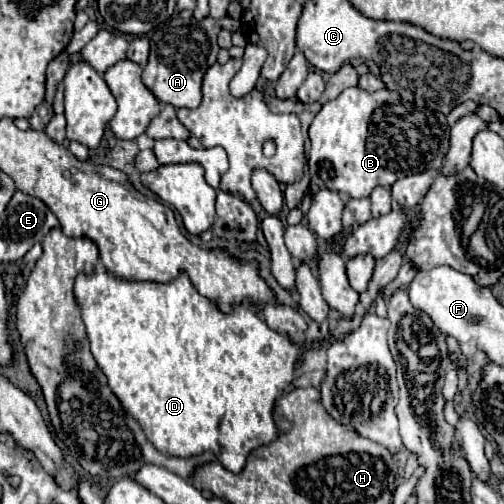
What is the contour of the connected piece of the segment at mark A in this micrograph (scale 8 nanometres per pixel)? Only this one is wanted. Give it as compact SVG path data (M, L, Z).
M177 16L151 34L151 54L149 64L143 70L143 84L155 94L161 104L171 104L177 110L197 108L201 104L201 78L203 72L217 60L217 34L221 28L237 32L241 28L241 22L229 16L219 20L207 16L201 22L195 18L183 20Z

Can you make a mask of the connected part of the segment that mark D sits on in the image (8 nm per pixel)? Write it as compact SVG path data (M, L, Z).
M103 270L91 276L77 276L75 300L87 330L91 354L107 376L109 388L159 452L177 458L213 452L223 468L239 474L251 450L279 438L281 430L273 414L275 404L291 386L295 368L305 362L307 344L297 344L287 334L271 330L251 306L241 304L231 314L223 314L195 290L185 274L169 284L159 284L119 282Z

